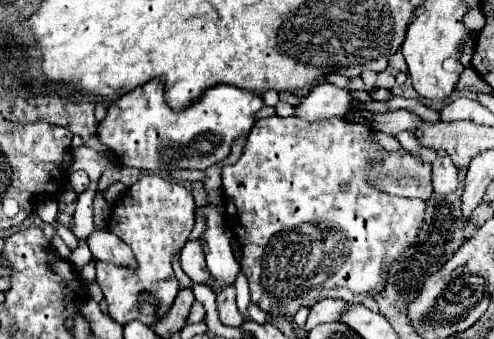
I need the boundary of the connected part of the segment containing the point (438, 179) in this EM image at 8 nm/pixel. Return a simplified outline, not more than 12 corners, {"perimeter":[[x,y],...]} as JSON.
{"perimeter":[[448,155],[432,163],[434,193],[458,189],[458,169]]}

